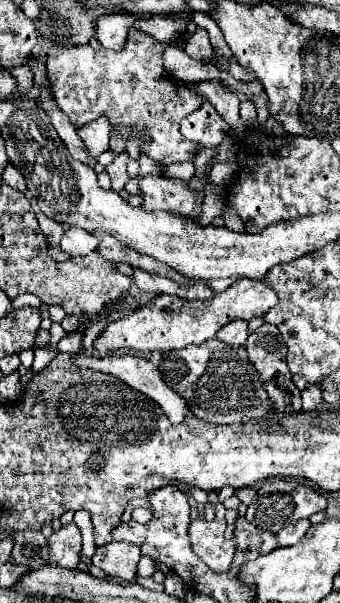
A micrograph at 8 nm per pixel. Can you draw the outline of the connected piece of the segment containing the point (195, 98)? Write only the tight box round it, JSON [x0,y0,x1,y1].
[45,30,204,166]

